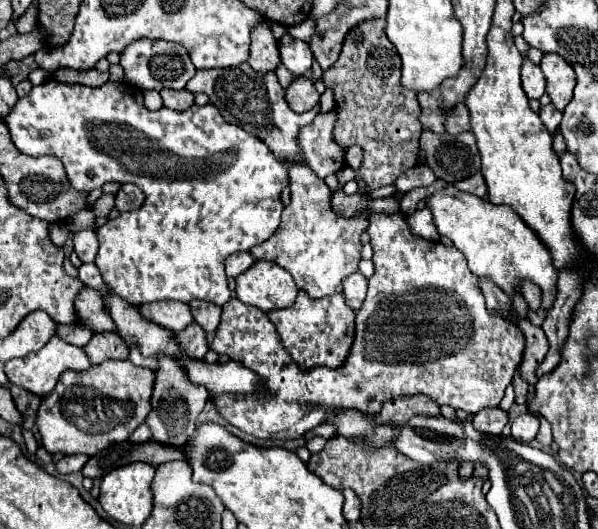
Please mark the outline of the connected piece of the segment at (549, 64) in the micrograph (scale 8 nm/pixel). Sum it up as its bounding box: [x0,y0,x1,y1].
[539,53,575,111]

